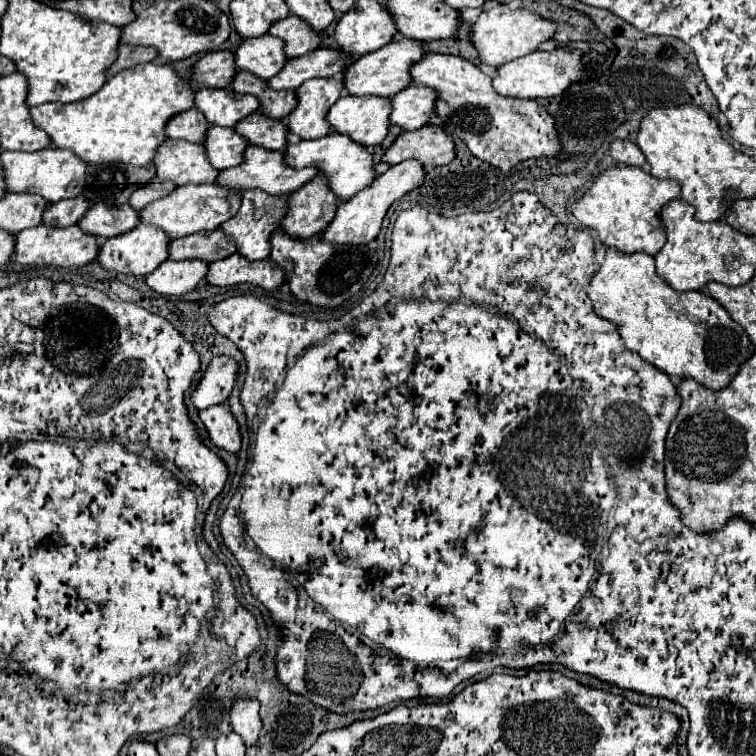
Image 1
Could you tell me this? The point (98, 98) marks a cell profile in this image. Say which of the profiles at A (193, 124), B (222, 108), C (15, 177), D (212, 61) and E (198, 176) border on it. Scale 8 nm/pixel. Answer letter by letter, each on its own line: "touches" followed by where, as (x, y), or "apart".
A: touches (174, 116)
B: touches (194, 98)
C: touches (71, 151)
D: touches (190, 84)
E: touches (158, 148)

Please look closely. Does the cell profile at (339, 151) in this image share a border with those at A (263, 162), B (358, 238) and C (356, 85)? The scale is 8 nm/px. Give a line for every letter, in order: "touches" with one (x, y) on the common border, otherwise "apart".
A: touches (298, 168)
B: touches (361, 190)
C: apart

